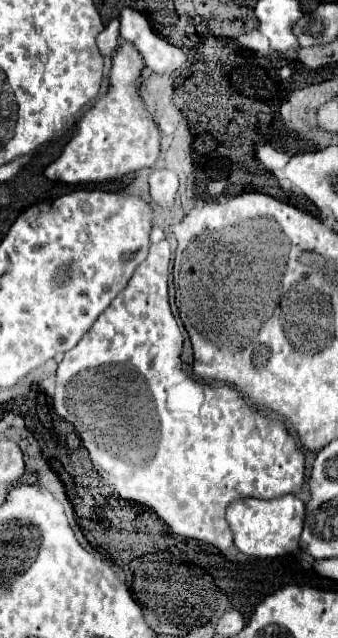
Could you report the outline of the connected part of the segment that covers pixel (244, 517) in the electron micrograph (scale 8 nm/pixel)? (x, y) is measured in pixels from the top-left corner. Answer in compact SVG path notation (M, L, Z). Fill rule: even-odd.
M283 495L269 501L243 497L227 507L227 523L233 531L235 547L251 557L271 559L299 553L299 535L305 517L305 503L295 495Z

